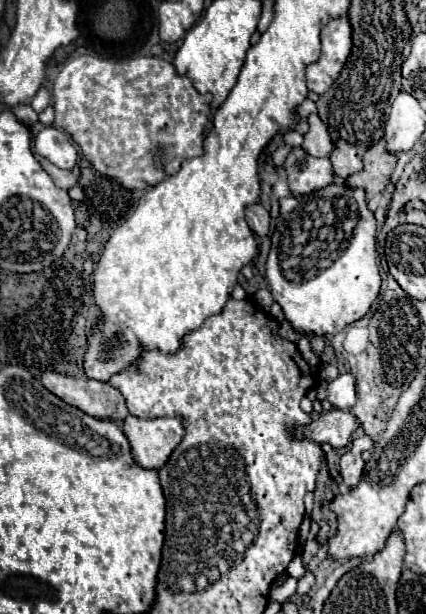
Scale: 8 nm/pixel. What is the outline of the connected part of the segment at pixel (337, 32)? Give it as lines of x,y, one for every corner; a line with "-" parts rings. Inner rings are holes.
348,16
330,18
330,22
320,32
322,54
316,64
306,68
308,90
324,94
338,78
346,58
350,56
350,20

